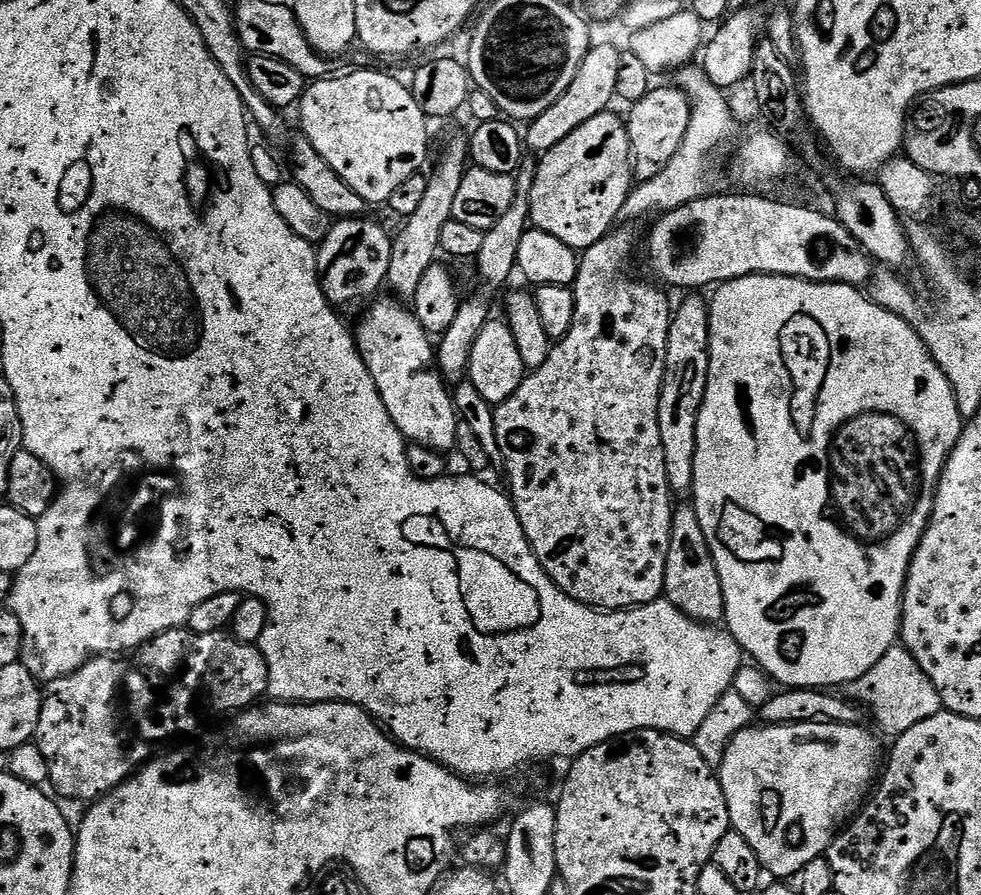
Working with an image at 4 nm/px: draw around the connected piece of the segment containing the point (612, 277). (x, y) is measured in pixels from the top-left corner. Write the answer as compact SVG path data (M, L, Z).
M628 226L620 227L609 232L607 236L603 236L598 242L594 242L594 246L583 249L582 255L579 257L576 281L571 285L576 309L574 310L574 322L570 326L567 336L559 337L552 345L550 358L548 358L542 366L538 366L534 370L529 371L527 375L525 375L524 381L518 386L518 390L514 390L514 394L510 394L510 398L506 398L506 402L497 404L494 408L494 429L497 431L498 446L501 448L502 456L504 458L502 470L508 474L509 489L507 488L507 491L510 493L510 499L514 506L514 510L518 514L518 522L522 522L522 530L526 534L526 538L530 542L530 546L534 550L538 562L544 567L548 577L550 577L567 596L574 598L583 604L588 604L592 608L601 610L636 608L639 604L649 604L664 596L666 554L670 554L670 530L672 529L672 513L674 511L674 503L672 504L672 500L674 501L674 493L670 485L668 485L668 479L666 478L666 454L662 454L662 434L658 430L658 402L660 401L660 395L662 394L662 378L664 377L664 371L666 370L666 338L668 337L668 331L670 330L670 322L672 321L674 308L671 303L668 305L668 296L664 293L667 291L665 291L663 287L657 286L655 283L652 283L653 285L647 284L644 280L635 280L634 277L627 276L627 274L624 273L630 271L632 268L632 243L635 242L636 236L628 229Z

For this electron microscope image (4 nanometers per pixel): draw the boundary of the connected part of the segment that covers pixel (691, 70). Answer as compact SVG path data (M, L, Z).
M690 62L685 66L677 69L675 71L674 77L676 76L676 84L675 87L679 89L679 91L683 92L685 96L688 97L688 105L691 106L690 110L690 126L686 126L686 138L682 138L682 146L678 146L678 154L674 154L674 158L670 158L670 162L666 162L666 166L662 169L658 174L654 174L654 178L650 178L649 180L639 181L633 187L632 191L628 193L628 201L622 206L622 210L620 211L620 220L624 222L628 222L628 219L631 216L644 216L647 212L656 212L655 214L663 214L665 212L670 211L672 208L677 208L678 206L682 206L686 202L694 202L695 200L701 200L703 196L711 196L713 195L714 188L712 188L712 175L716 172L716 151L719 150L720 147L723 146L724 143L727 142L728 139L732 136L732 131L736 128L736 120L732 117L732 108L728 105L728 100L726 97L725 89L719 88L718 86L714 86L714 82L710 82L710 78L703 70L703 67L699 63Z

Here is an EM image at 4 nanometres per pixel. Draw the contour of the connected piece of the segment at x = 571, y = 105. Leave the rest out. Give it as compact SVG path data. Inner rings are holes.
M593 43L586 58L582 58L582 66L578 66L578 74L574 74L574 82L566 86L566 94L562 94L562 98L558 98L558 102L554 102L550 110L538 114L538 118L527 125L526 144L533 153L543 154L550 151L554 146L558 146L558 142L562 142L562 138L574 134L574 130L578 130L582 122L590 122L590 118L613 107L612 100L617 99L620 54L621 49L612 44Z

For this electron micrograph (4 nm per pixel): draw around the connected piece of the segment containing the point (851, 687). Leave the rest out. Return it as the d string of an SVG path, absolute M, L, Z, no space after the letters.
M903 646L886 650L873 668L847 685L846 692L851 699L864 705L871 719L873 716L880 723L879 731L889 732L892 738L901 736L910 730L910 726L918 726L918 722L926 722L926 718L934 718L934 714L942 711L934 682L926 678L926 670L922 670L916 657Z

